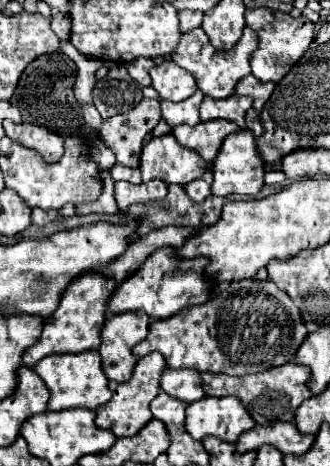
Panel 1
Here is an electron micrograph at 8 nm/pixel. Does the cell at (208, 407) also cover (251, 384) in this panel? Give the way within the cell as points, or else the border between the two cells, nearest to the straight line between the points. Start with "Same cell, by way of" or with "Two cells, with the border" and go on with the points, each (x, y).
Two cells, with the border (205, 396), (238, 397), (238, 399), (244, 404), (244, 407), (246, 407), (246, 409), (251, 413), (251, 416), (256, 420), (257, 424)

